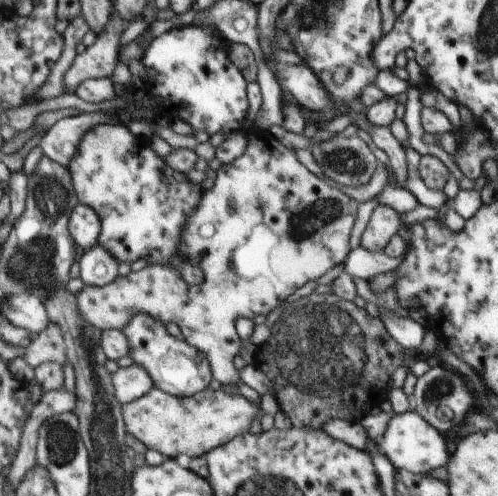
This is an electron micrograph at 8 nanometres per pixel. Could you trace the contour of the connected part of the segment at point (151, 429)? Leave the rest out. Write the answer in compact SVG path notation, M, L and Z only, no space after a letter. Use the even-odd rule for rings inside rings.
M152 387L139 399L121 404L125 432L142 442L147 449L160 452L165 460L174 460L178 454L186 454L191 459L206 455L235 436L246 434L248 422L254 414L256 408L240 396L228 396L220 389L214 391L210 388L187 397L177 397Z

